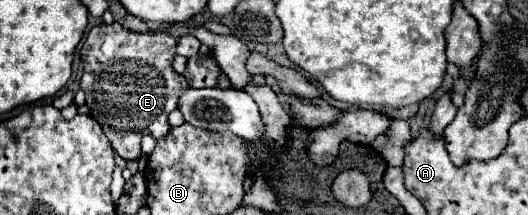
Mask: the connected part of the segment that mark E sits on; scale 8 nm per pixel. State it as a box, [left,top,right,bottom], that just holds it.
[80,22,176,160]

